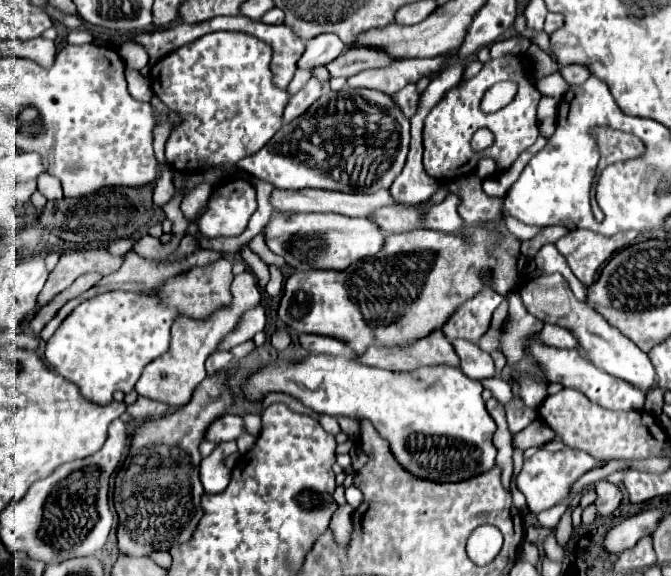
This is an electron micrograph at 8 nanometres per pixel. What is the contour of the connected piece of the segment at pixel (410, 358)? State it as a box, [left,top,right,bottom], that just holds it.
[356,330,458,372]

